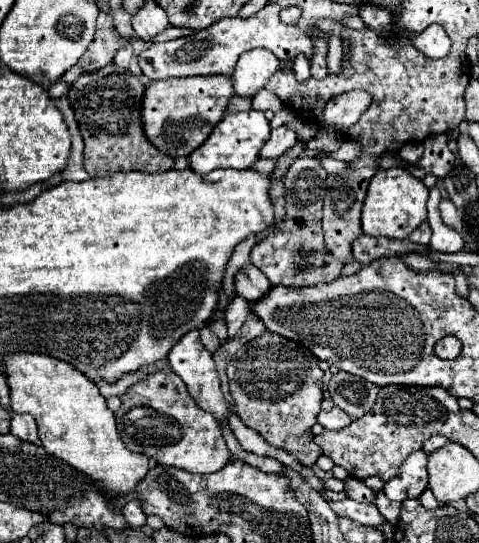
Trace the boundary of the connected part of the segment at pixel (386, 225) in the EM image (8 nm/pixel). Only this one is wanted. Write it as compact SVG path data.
M408 169L378 171L368 185L362 209L362 231L372 237L406 239L422 221L426 221L426 201L426 185L420 179L416 179Z

